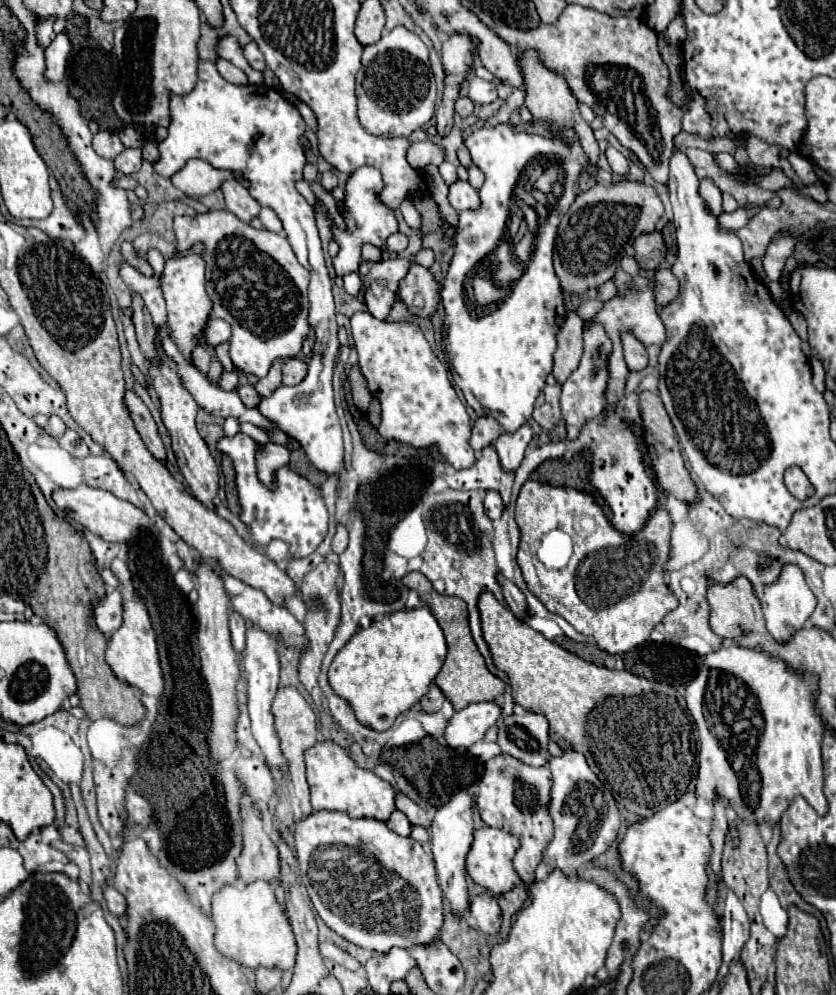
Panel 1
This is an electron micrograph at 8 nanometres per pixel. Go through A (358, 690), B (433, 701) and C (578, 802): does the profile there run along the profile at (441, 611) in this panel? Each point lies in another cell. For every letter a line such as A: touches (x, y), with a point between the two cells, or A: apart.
A: touches (443, 635)
B: touches (441, 690)
C: apart

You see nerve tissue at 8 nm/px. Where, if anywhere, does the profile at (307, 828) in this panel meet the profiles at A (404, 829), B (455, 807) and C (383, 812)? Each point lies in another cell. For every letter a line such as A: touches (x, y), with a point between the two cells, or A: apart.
A: touches (394, 831)
B: touches (436, 877)
C: touches (349, 815)

